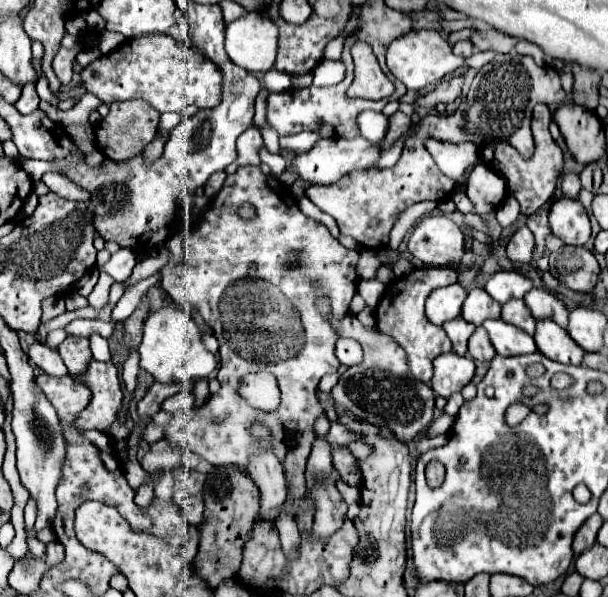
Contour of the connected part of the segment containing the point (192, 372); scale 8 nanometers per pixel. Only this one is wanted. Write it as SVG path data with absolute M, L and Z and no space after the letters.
M165 306L145 320L143 342L139 346L141 368L159 382L183 382L209 376L217 368L215 356L203 346L201 330L181 306Z

